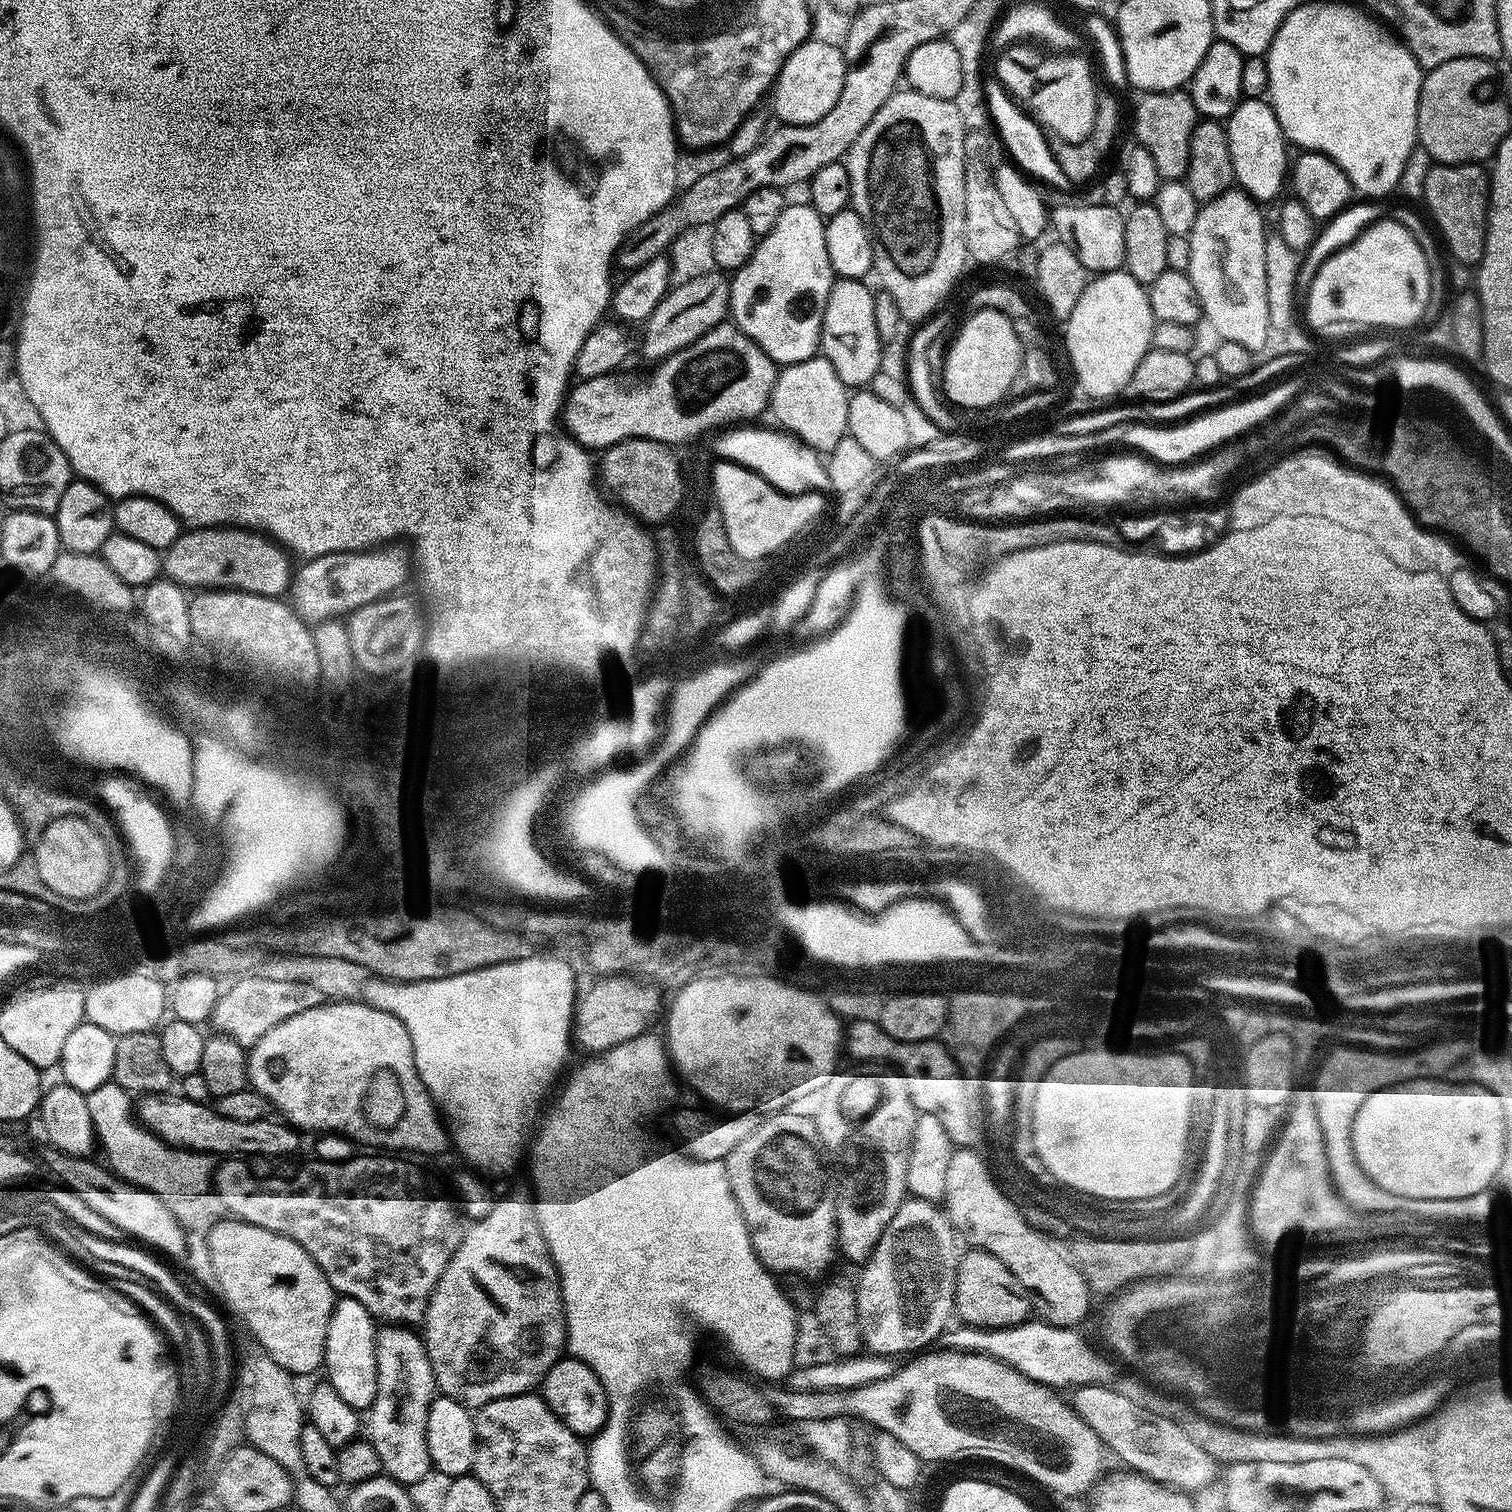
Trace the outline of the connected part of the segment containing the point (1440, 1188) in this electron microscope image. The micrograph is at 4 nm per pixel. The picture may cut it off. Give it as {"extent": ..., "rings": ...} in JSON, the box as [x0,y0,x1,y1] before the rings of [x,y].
{"extent":[1352,1082,1506,1200],"rings":[[[1409,1082],[1383,1088],[1362,1102],[1352,1127],[1354,1154],[1362,1170],[1382,1190],[1402,1194],[1402,1198],[1456,1200],[1489,1191],[1503,1164],[1506,1142],[1506,1121],[1498,1094],[1479,1086],[1431,1088],[1428,1084]]]}

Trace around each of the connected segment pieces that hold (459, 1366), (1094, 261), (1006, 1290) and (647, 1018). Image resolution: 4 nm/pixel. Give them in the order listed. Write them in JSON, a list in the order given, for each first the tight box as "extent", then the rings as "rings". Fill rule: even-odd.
[{"extent":[422,1196,568,1409],"rings":[[[504,1196],[501,1200],[499,1197],[481,1220],[473,1220],[467,1225],[458,1250],[454,1250],[446,1270],[442,1270],[442,1278],[438,1278],[438,1286],[434,1286],[432,1296],[428,1299],[428,1309],[422,1325],[422,1339],[428,1351],[430,1366],[434,1370],[437,1389],[460,1404],[467,1404],[469,1409],[478,1409],[483,1404],[488,1404],[498,1398],[520,1396],[523,1392],[532,1392],[535,1384],[537,1387],[543,1381],[550,1366],[554,1366],[565,1351],[568,1323],[564,1321],[564,1295],[560,1289],[560,1273],[557,1272],[556,1264],[552,1261],[548,1238],[543,1236],[539,1228],[540,1220],[541,1217],[536,1214],[535,1206],[526,1197]]]},{"extent":[1050,202,1126,274],"rings":[[[1081,202],[1076,206],[1062,206],[1057,203],[1050,212],[1050,228],[1059,243],[1070,246],[1074,254],[1078,254],[1078,262],[1090,274],[1114,272],[1124,268],[1126,254],[1126,230],[1124,216],[1119,207],[1106,203],[1088,205]]]},{"extent":[953,1248,1031,1328],"rings":[[[973,1248],[961,1255],[956,1265],[953,1313],[963,1325],[980,1328],[1010,1327],[1027,1321],[1031,1310],[1031,1296],[998,1258],[988,1251]]]},{"extent":[573,974,664,1054],"rings":[[[608,974],[599,977],[585,993],[577,999],[573,1013],[573,1037],[575,1043],[599,1054],[643,1036],[664,1010],[661,989],[650,982],[627,974]],[[660,991],[660,992],[659,992]]]}]

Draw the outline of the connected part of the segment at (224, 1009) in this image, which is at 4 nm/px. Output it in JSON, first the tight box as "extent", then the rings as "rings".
{"extent":[211,974,326,1050],"rings":[[[253,974],[241,975],[233,982],[231,989],[221,995],[212,1011],[211,1027],[223,1036],[229,1036],[245,1050],[252,1048],[266,1030],[274,1030],[278,1022],[302,1014],[314,1006],[325,1003],[326,997],[306,982],[286,981],[256,977]]]}

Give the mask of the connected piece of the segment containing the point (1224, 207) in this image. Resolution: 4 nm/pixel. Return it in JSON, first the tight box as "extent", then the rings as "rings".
{"extent":[1188,190,1270,354],"rings":[[[1242,190],[1223,192],[1218,198],[1200,204],[1200,213],[1194,218],[1194,226],[1188,231],[1190,260],[1189,278],[1198,290],[1203,319],[1217,332],[1220,340],[1238,342],[1253,354],[1268,340],[1270,325],[1266,306],[1266,231],[1261,205]]]}

